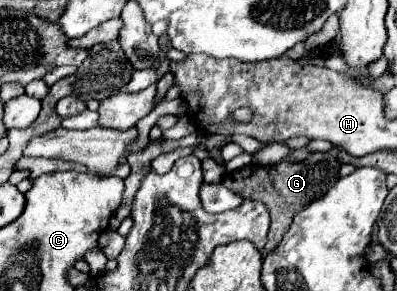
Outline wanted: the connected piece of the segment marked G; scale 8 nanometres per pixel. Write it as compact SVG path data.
M333 147L323 153L311 153L307 159L299 163L289 163L289 161L281 161L279 165L251 163L223 177L223 185L233 193L241 195L243 199L259 199L261 203L267 203L267 209L271 213L271 229L269 229L269 241L265 245L265 253L271 253L279 245L297 211L305 209L315 197L323 195L329 187L333 187L339 181L339 169L343 165L339 161L339 151L341 151L339 147Z

